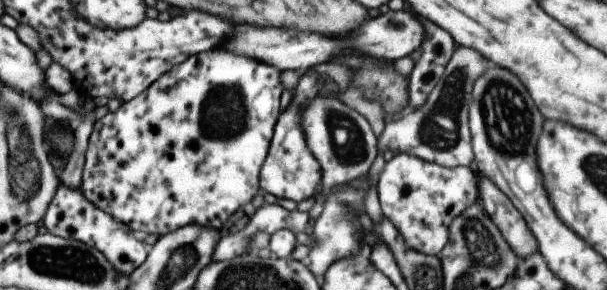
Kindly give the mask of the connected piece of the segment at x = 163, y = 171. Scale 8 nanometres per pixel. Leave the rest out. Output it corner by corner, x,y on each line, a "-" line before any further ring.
213,49
213,51
209,50
190,55
185,61
179,62
179,65
171,67
163,75
157,77
145,92
139,93
139,95
132,97
125,103
120,103
114,113
107,112
106,115
94,121
84,153
81,183
79,183
78,190
87,201
90,201
101,211
105,211
107,215
111,215
115,221
127,225
132,232
141,231
145,235
162,236
185,225
195,224
217,229
217,231
223,233
223,223
229,219
229,215
239,211
245,203
249,203
253,196
259,192
259,169
261,169
263,159
267,155
277,118
284,105
285,90
281,81
279,81
279,71
275,67
269,67
269,65
265,65
261,61
255,61
255,59
233,55
233,53
223,51
223,49

